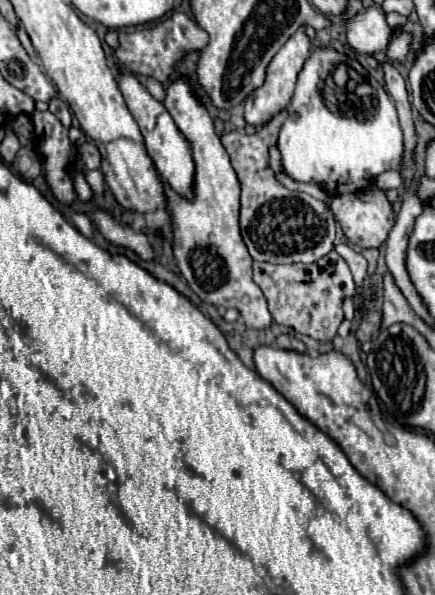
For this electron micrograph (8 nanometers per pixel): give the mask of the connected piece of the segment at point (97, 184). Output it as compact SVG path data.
M96 169L91 171L86 171L85 173L86 181L95 193L103 194L105 191L105 183L102 173Z

